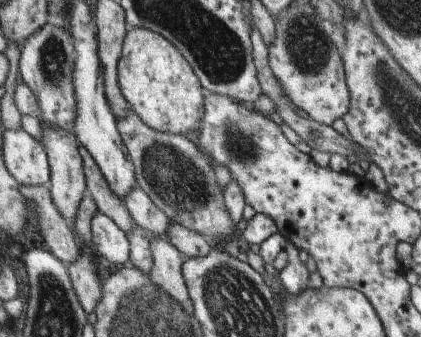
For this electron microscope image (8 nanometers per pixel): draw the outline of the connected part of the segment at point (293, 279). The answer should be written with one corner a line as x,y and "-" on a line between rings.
286,240
284,250
287,254
285,266
278,272
279,280
289,296
297,296
308,284
308,273
301,252

